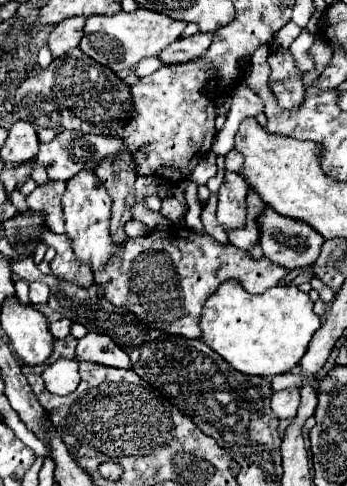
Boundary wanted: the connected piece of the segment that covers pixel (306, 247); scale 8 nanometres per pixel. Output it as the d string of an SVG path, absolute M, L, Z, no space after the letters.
M265 207L265 211L261 213L259 227L261 227L261 249L263 249L265 257L285 269L303 269L303 267L313 265L317 261L317 257L321 253L321 245L325 241L309 225L305 225L301 221L293 221L289 217L285 219L279 213L275 213L271 207Z

